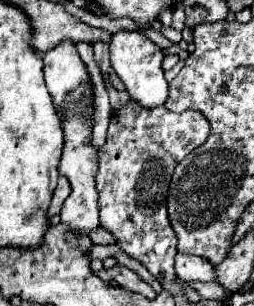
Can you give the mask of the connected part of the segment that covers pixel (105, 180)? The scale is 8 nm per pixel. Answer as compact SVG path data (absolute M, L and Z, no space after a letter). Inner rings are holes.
M129 101L125 107L113 111L111 123L107 129L107 141L99 149L99 171L97 171L97 191L99 191L99 221L101 227L107 229L121 251L129 257L137 259L147 271L161 283L175 281L175 253L177 253L177 237L167 219L167 189L171 175L177 163L189 155L193 149L203 145L209 137L209 123L199 111L183 111L171 113L165 111L163 105L155 109L145 109L135 101Z

